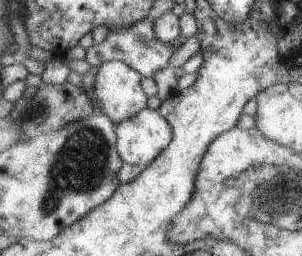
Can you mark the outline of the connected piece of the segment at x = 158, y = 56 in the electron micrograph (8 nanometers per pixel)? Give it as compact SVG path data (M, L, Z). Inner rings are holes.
M142 19L142 21L130 23L128 27L112 29L103 42L90 46L85 52L83 60L94 71L97 71L101 65L108 63L108 61L118 60L125 61L132 69L137 69L138 73L141 73L143 76L152 77L158 69L164 69L164 67L170 65L170 59L174 55L174 45L162 43L158 39L158 35L156 35L154 21Z

